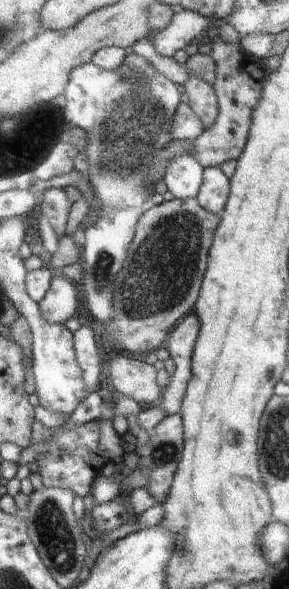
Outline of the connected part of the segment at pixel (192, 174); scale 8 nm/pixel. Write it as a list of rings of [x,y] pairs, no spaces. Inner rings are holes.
[[[181,156],[167,166],[162,180],[175,198],[196,199],[203,181],[203,170],[194,156]]]

